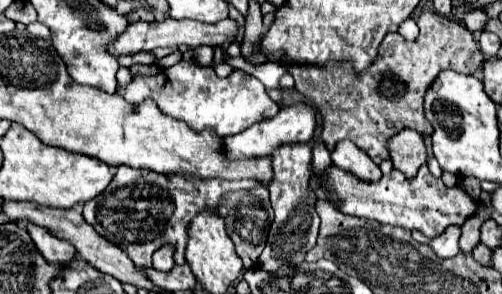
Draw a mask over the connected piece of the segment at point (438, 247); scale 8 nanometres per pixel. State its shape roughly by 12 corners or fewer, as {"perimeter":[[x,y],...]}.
{"perimeter":[[447,230],[429,246],[439,258],[459,252],[461,230]]}

